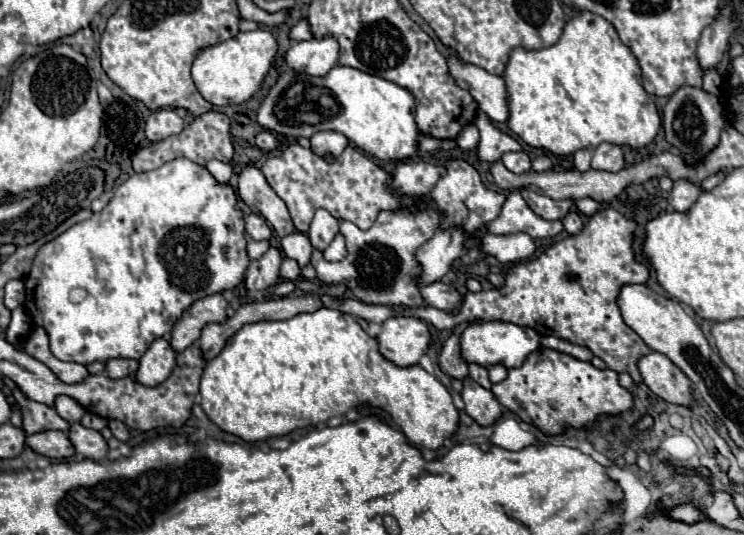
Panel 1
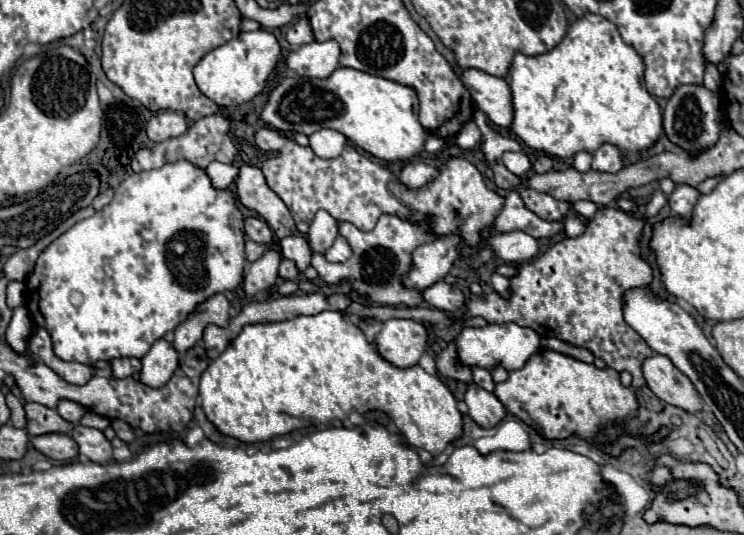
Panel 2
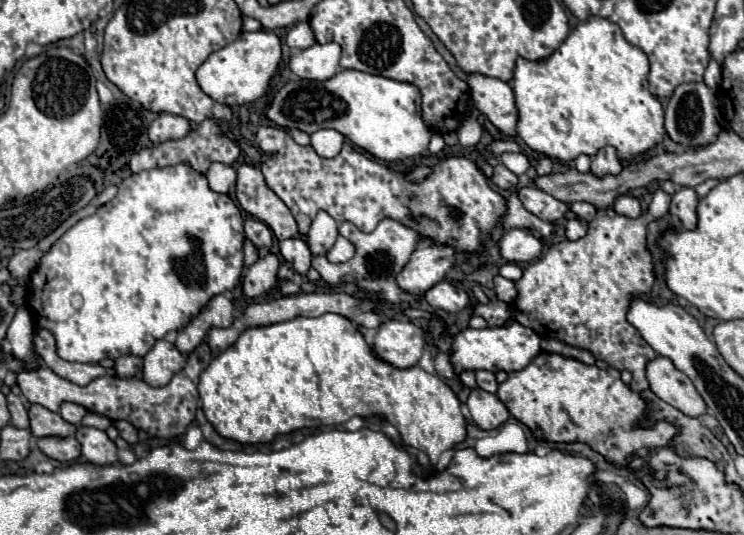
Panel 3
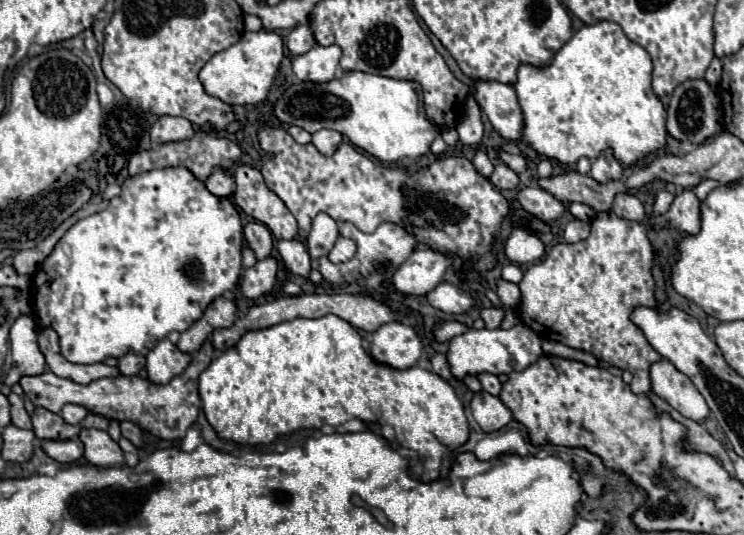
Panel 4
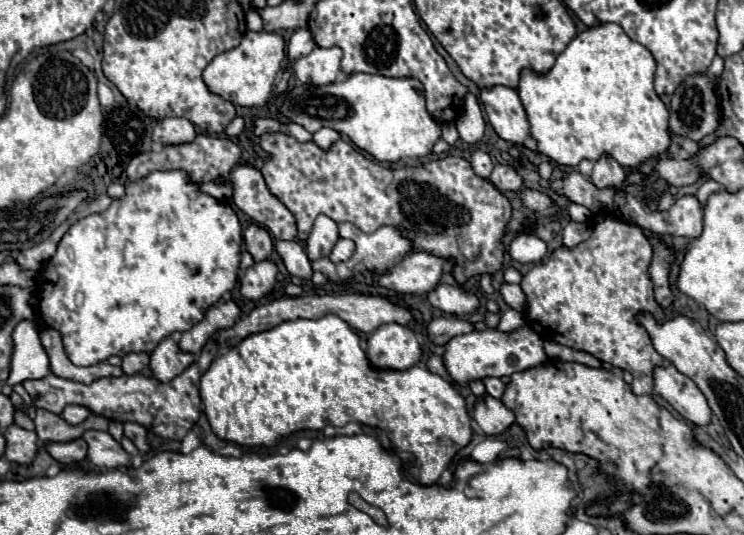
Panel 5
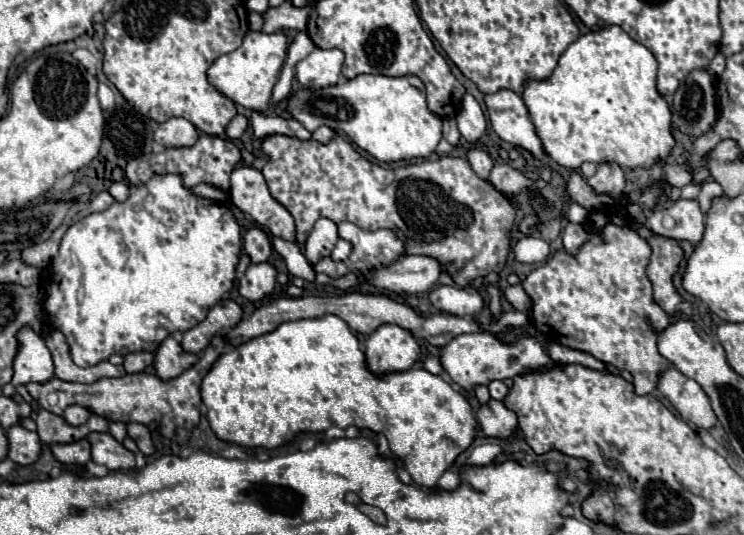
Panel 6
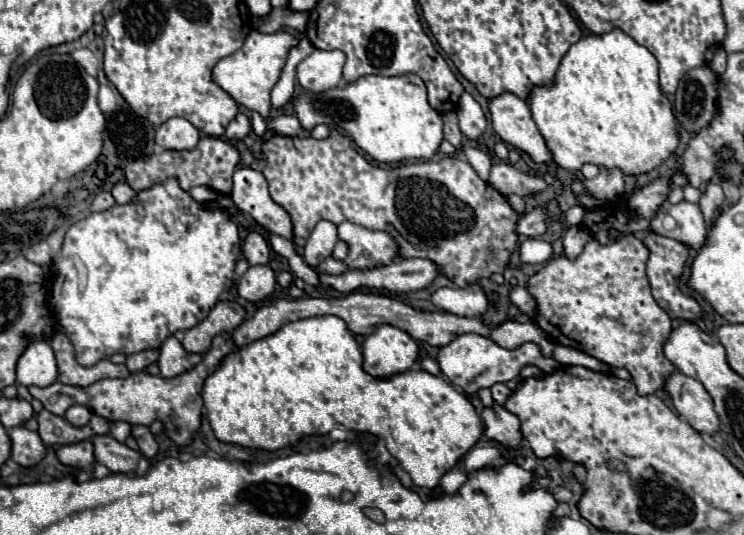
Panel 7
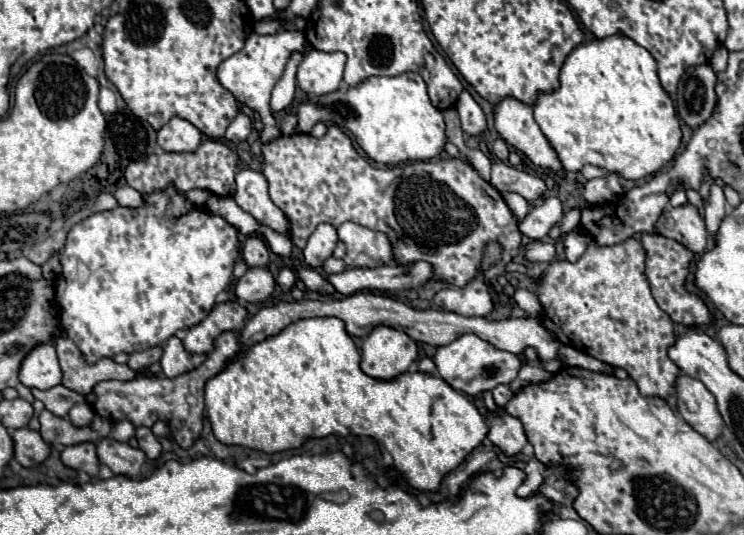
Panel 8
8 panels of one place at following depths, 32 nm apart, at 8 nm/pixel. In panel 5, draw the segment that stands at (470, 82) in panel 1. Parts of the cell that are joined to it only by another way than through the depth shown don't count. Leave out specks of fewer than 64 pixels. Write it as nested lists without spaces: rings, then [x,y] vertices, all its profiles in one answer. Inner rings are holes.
[[[506,86],[480,88],[478,100],[484,106],[488,120],[500,138],[536,150],[536,142],[530,138],[528,132],[526,112],[514,88],[506,88]]]

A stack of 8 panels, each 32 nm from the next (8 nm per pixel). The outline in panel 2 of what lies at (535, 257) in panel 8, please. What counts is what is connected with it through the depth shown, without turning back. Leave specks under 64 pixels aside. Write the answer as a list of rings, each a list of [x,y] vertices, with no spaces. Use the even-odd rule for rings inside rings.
[[[508,232],[486,238],[490,250],[506,264],[520,264],[538,254],[538,240],[526,232]]]

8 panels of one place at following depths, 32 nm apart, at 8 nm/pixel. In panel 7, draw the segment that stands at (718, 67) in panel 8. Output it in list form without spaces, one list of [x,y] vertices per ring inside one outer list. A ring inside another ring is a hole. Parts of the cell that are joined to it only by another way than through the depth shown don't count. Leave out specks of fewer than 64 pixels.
[[[718,48],[718,52],[714,54],[714,60],[710,62],[710,70],[714,74],[722,74],[726,70],[726,52],[722,48]]]

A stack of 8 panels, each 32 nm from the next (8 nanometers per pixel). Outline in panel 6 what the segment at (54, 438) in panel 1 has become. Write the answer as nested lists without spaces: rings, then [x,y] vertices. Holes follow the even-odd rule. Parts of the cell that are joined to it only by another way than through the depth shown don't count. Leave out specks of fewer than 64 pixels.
[[[86,440],[70,444],[52,444],[50,450],[58,462],[68,466],[84,466],[90,462],[90,444]]]

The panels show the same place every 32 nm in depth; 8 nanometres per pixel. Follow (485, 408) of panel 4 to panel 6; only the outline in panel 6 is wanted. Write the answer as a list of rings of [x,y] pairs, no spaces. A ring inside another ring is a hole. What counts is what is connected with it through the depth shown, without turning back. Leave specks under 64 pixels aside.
[[[490,400],[488,404],[482,404],[476,412],[476,420],[484,436],[488,438],[510,438],[514,428],[518,426],[514,412],[510,412],[498,400]]]

